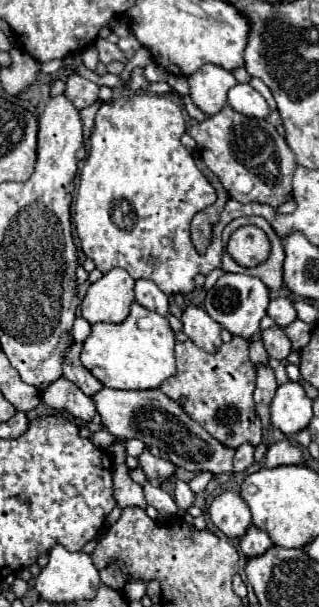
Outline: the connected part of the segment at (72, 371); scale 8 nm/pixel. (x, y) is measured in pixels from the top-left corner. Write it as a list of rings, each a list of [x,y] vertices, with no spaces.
[[[75,342],[69,348],[69,352],[65,356],[65,364],[63,364],[63,376],[69,378],[87,396],[95,396],[103,388],[103,384],[81,364],[81,360],[79,360],[81,350],[83,350],[83,344],[81,342]]]

